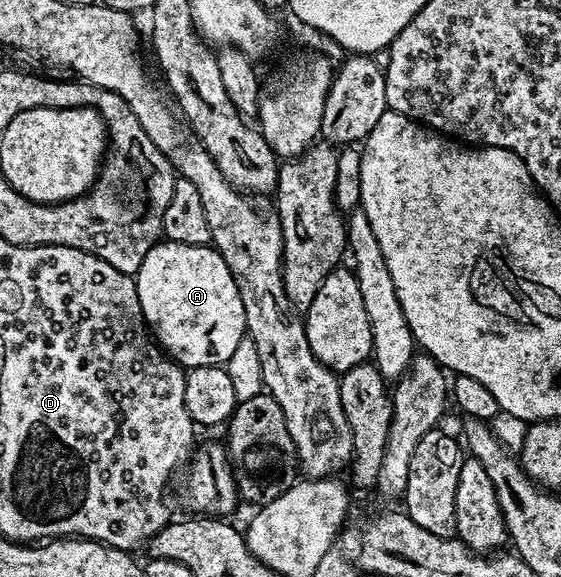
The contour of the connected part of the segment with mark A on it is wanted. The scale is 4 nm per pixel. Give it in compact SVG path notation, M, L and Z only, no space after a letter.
M161 240L150 248L150 252L146 252L146 260L142 260L142 264L134 277L136 279L136 287L138 288L138 304L142 304L145 323L173 362L180 363L181 367L184 368L224 366L230 360L230 356L234 356L234 348L238 348L238 344L246 337L244 305L242 304L242 296L238 296L238 284L234 284L234 276L230 276L230 268L226 268L226 260L222 260L222 256L211 245L191 246L190 244L178 244L177 242Z

